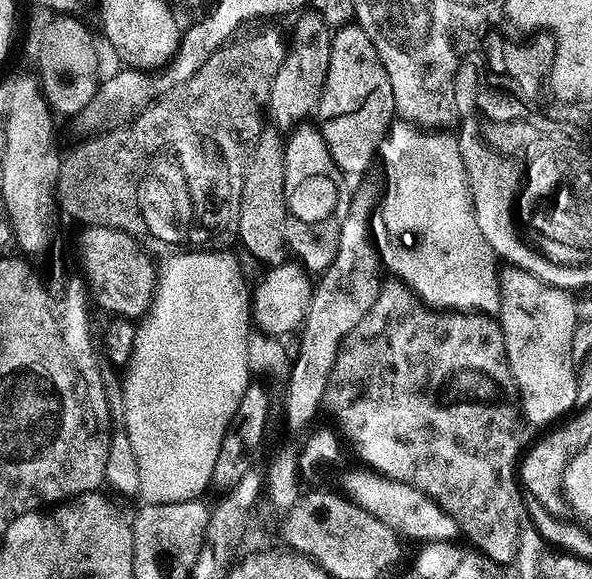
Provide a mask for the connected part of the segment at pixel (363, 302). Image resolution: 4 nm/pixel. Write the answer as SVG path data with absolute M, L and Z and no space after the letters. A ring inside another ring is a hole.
M355 194L351 198L349 213L338 236L338 251L332 265L323 272L315 282L311 292L310 305L306 310L306 317L302 322L298 337L303 341L336 341L339 344L351 333L352 329L371 310L372 304L378 298L381 289L378 281L378 269L380 270L380 257L376 247L372 245L370 235L370 203L362 195Z

